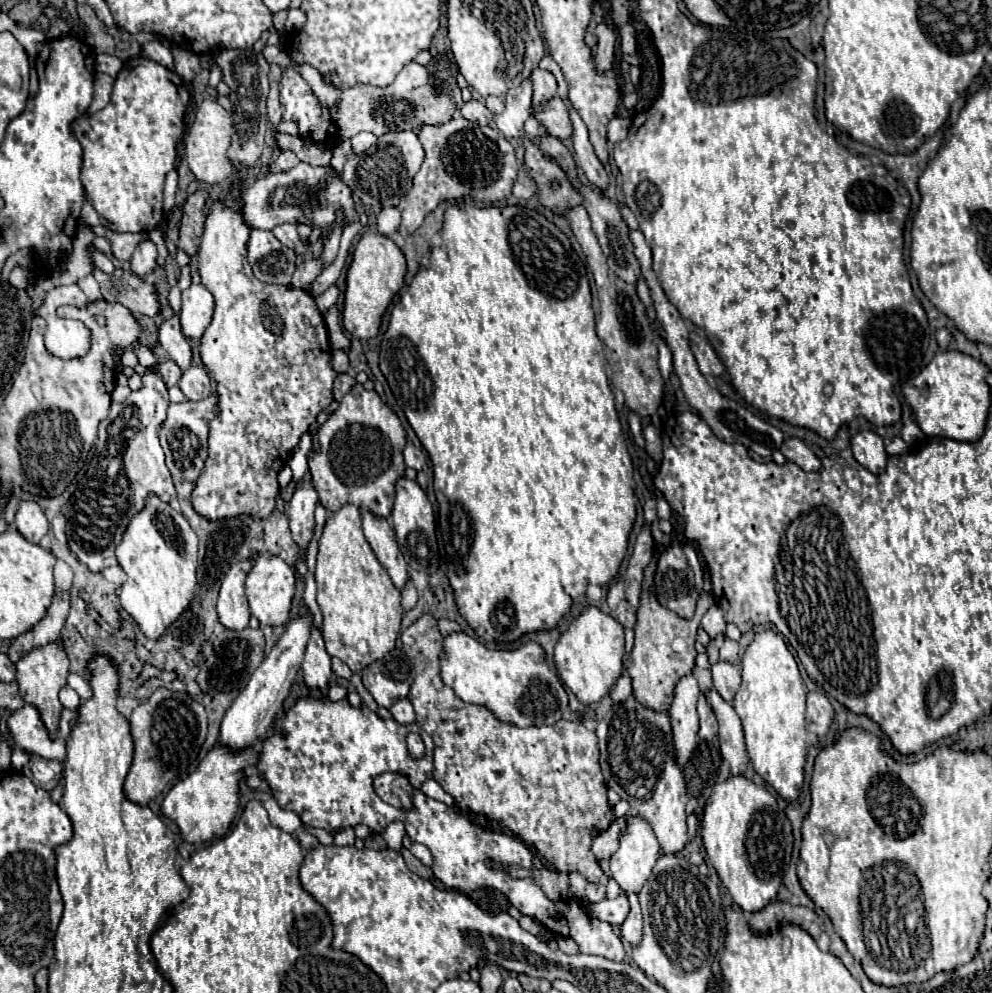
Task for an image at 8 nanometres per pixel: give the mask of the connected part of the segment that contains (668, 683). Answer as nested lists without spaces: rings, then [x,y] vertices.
[[[655,561],[645,569],[645,585],[643,585],[643,599],[637,613],[637,625],[635,625],[635,647],[631,651],[631,667],[629,675],[633,679],[633,695],[643,703],[649,705],[649,709],[669,709],[669,701],[673,697],[673,685],[677,683],[677,677],[683,677],[685,673],[693,671],[695,665],[695,631],[699,627],[701,615],[709,607],[709,595],[703,595],[699,601],[699,609],[693,619],[685,621],[677,617],[675,613],[669,613],[669,609],[661,609],[657,601],[653,601],[651,583],[653,583],[653,571]]]

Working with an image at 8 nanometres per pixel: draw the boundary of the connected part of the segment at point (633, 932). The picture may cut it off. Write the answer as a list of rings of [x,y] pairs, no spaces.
[[[625,893],[629,903],[631,903],[631,909],[629,909],[629,915],[625,919],[625,923],[621,925],[621,935],[623,939],[629,943],[629,945],[637,945],[637,941],[641,939],[641,927],[643,927],[643,919],[641,919],[641,909],[639,909],[639,903],[637,903],[637,895],[635,893]]]

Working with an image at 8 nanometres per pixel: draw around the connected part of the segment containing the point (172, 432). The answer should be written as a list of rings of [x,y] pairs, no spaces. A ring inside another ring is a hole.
[[[211,393],[211,397],[197,401],[197,403],[169,403],[167,419],[161,423],[157,435],[161,441],[161,447],[165,451],[167,467],[175,481],[195,481],[203,469],[205,457],[207,457],[207,433],[209,433],[209,421],[217,413],[217,397]]]

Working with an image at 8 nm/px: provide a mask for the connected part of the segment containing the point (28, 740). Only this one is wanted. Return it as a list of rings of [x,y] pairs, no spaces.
[[[25,705],[9,717],[7,725],[9,725],[11,737],[19,749],[39,755],[43,759],[55,759],[55,761],[63,763],[67,757],[69,729],[75,725],[75,721],[77,721],[77,711],[63,709],[57,733],[55,733],[55,737],[51,737],[45,723],[41,721],[37,707]]]

